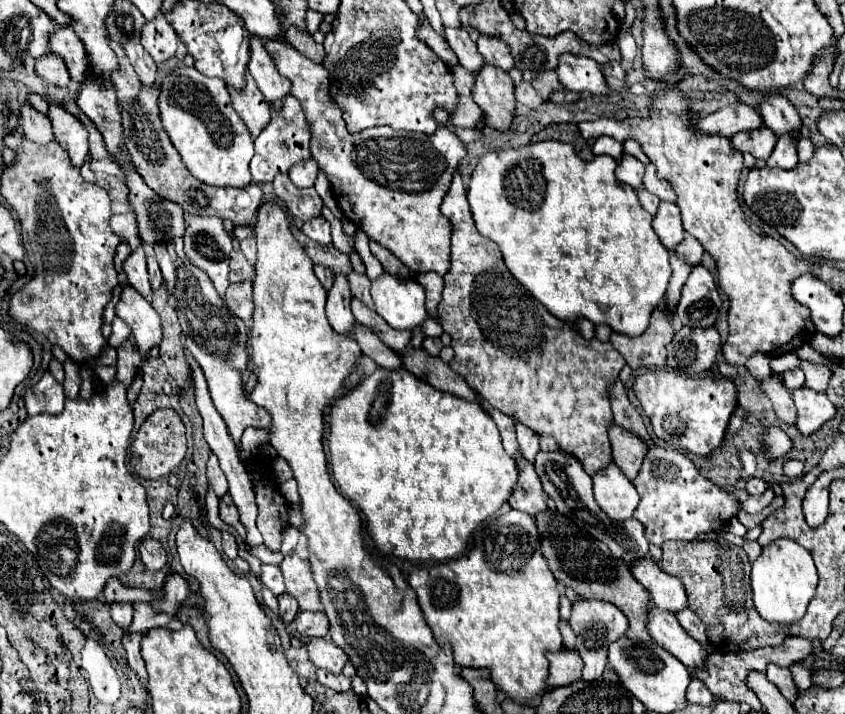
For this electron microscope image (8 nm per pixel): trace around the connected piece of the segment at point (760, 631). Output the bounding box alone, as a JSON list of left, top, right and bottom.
[659,540,787,650]

